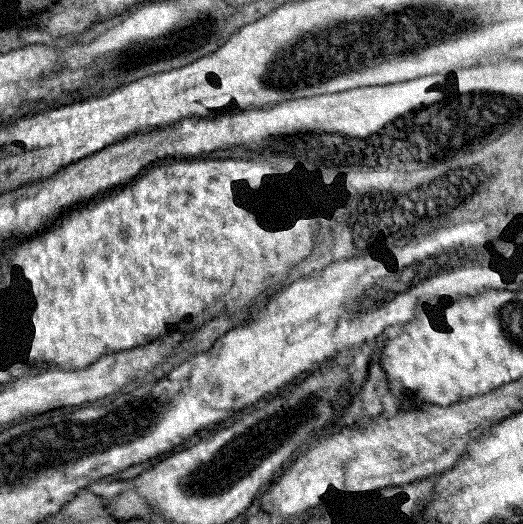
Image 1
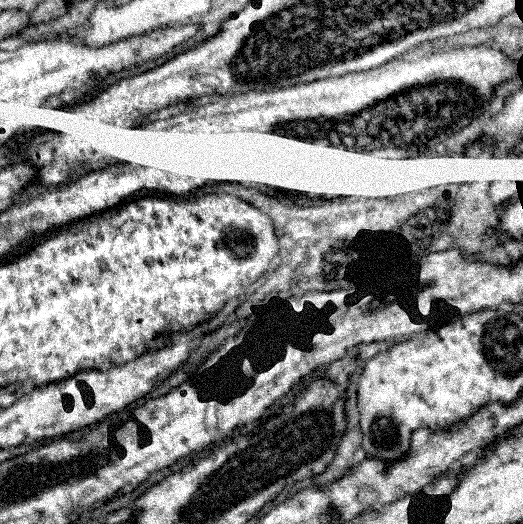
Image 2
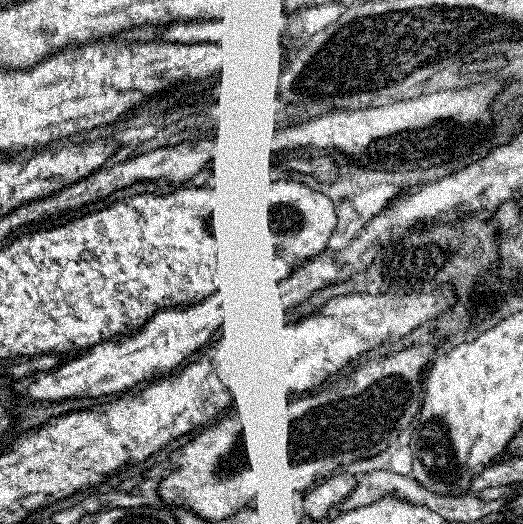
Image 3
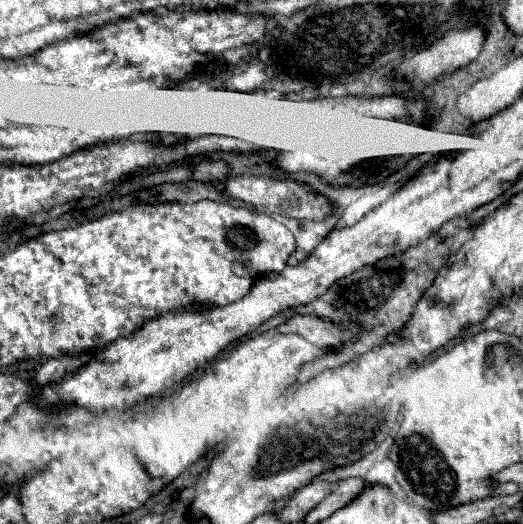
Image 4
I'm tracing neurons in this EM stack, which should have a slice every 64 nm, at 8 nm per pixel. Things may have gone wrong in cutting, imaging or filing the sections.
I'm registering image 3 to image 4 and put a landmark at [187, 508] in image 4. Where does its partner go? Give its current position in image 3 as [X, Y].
[171, 482]

